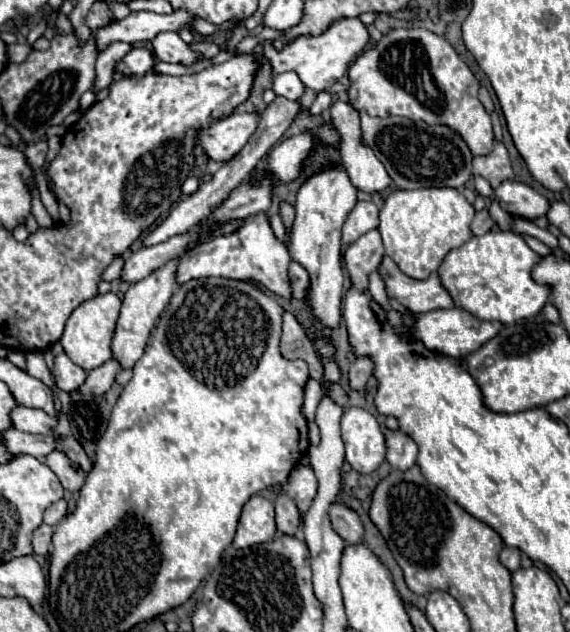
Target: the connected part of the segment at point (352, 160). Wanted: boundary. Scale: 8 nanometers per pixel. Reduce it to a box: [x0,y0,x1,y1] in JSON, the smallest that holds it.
[331,101,391,193]

